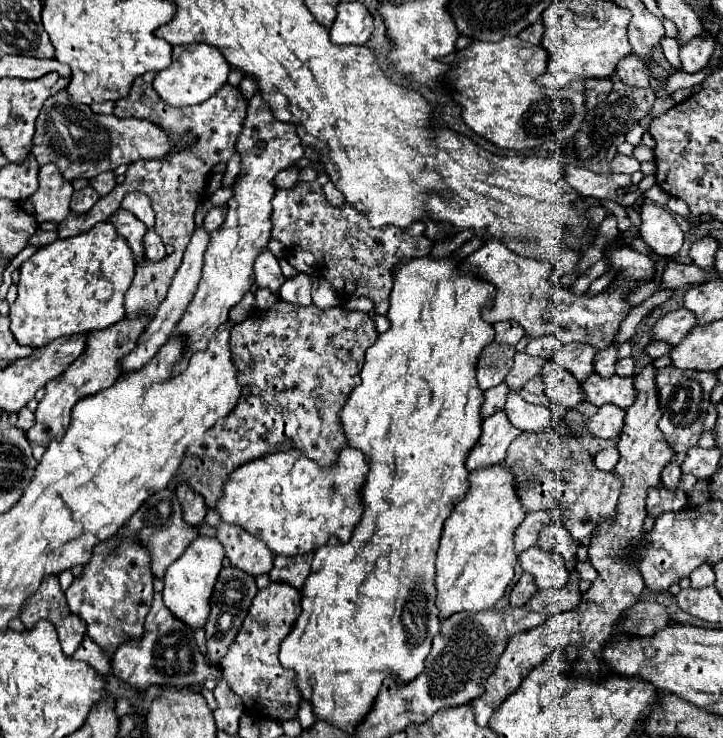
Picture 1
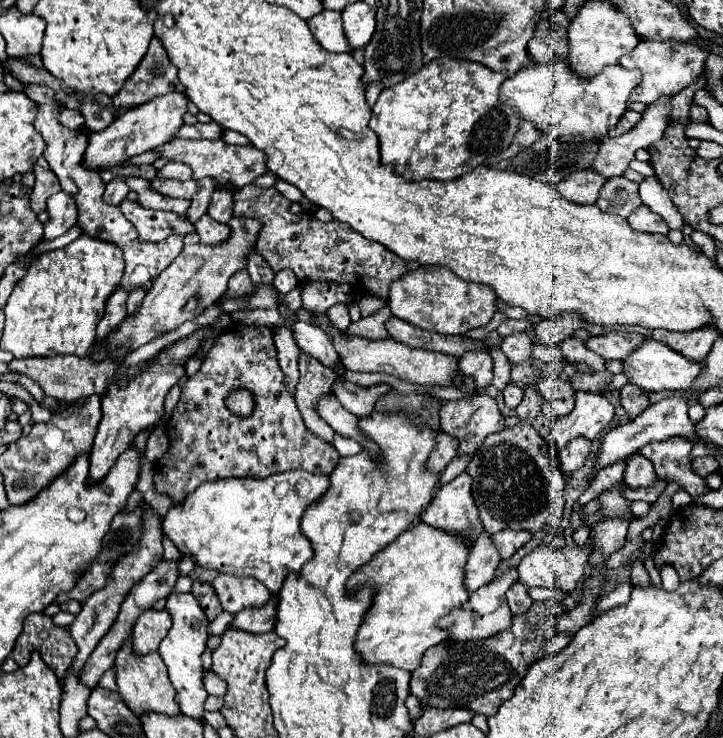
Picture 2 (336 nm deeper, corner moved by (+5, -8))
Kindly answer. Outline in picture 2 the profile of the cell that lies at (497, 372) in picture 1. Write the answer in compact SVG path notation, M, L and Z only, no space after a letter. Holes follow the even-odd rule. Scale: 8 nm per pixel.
M482 347L476 351L468 351L460 357L460 371L476 379L476 387L486 387L492 383L492 357Z

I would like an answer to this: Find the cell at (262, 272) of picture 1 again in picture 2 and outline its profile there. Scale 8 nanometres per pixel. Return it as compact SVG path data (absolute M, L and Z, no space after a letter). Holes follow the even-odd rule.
M208 213L202 215L202 219L198 219L194 223L194 229L200 235L200 243L204 243L204 245L218 245L230 235L228 225L216 223Z

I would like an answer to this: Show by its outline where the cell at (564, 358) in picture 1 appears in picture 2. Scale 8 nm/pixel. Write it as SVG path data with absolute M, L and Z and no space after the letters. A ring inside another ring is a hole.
M516 333L516 335L504 337L500 343L500 349L506 353L510 363L532 361L532 341L526 333Z

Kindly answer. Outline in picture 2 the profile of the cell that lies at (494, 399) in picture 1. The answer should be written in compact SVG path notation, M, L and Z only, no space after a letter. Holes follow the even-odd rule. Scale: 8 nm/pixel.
M438 433L436 435L436 447L432 449L432 455L428 457L428 471L444 471L444 467L456 457L456 451L458 451L458 443L456 439L452 439L450 435L446 433Z

